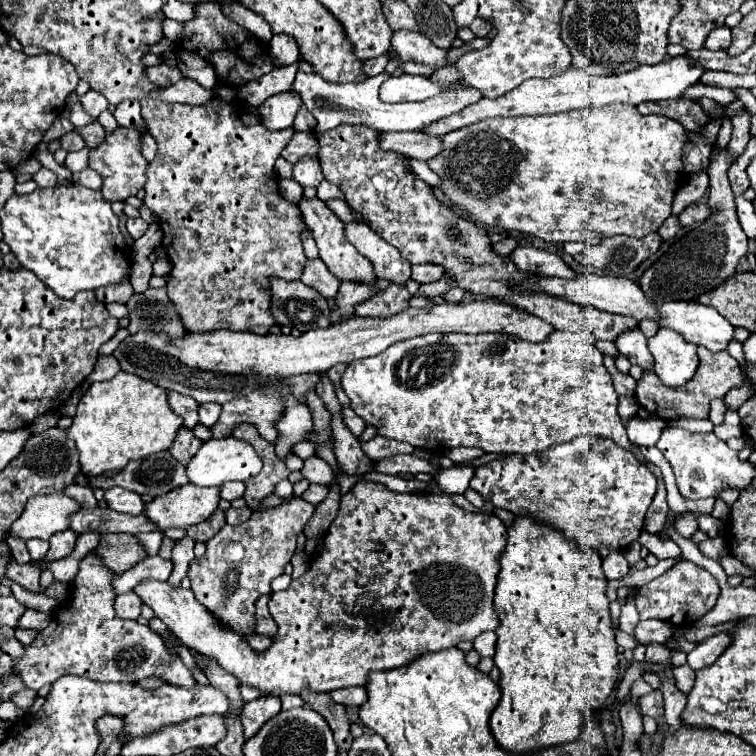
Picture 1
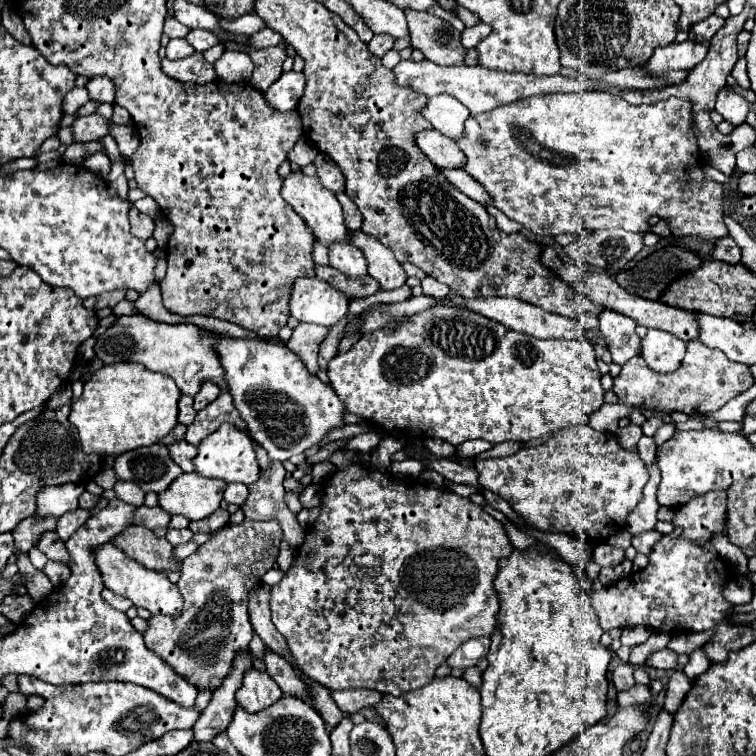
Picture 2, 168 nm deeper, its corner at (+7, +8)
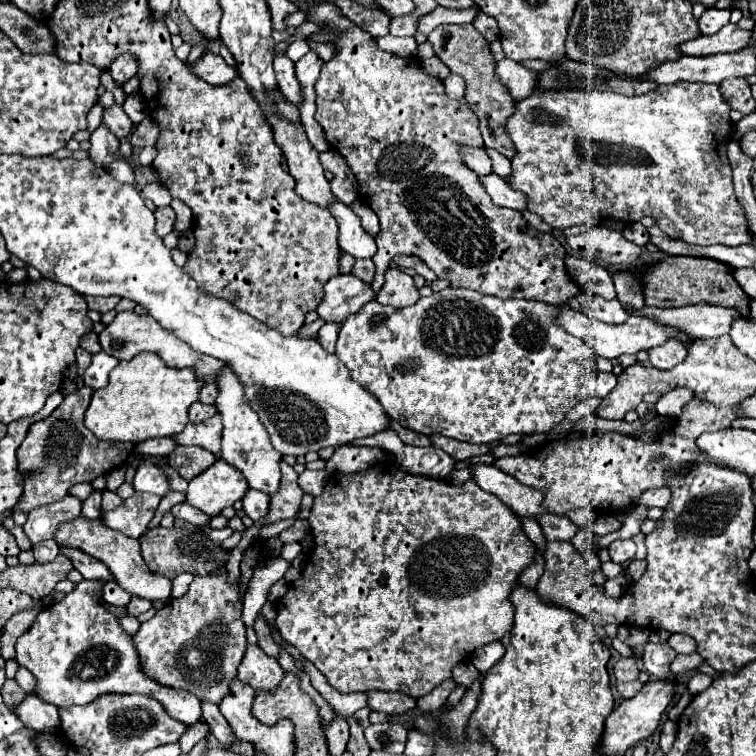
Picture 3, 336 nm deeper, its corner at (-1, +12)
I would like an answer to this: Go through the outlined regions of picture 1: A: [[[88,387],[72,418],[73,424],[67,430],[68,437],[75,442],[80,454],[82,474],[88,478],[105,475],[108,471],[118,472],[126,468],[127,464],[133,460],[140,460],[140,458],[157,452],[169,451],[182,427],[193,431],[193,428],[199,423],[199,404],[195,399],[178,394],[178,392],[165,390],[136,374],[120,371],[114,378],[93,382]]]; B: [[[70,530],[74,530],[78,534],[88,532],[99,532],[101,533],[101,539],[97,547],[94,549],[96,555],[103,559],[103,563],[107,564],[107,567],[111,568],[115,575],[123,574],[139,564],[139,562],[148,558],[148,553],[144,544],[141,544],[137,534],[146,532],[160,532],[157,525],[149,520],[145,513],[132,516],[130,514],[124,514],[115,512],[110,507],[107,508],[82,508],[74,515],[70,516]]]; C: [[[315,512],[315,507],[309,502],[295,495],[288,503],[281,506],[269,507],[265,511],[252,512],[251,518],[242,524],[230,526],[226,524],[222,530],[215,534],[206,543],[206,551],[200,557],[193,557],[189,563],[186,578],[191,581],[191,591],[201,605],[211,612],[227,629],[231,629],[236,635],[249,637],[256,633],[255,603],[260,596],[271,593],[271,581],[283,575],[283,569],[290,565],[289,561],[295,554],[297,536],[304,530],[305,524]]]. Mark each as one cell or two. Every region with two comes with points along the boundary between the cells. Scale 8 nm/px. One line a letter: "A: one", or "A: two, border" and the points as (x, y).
A: two, border (168, 391), (166, 393), (168, 405), (182, 419), (184, 426)
B: two, border (101, 534), (103, 532), (128, 532), (135, 535)
C: one

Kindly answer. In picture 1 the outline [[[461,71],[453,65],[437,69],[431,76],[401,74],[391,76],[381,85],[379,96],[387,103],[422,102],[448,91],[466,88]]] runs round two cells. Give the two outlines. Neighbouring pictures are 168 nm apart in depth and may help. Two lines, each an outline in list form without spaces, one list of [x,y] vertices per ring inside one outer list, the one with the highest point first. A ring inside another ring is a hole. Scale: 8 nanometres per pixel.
[[[446,65],[446,67],[437,69],[430,77],[434,82],[446,85],[461,79],[462,75],[461,71],[456,69],[454,65]]]
[[[401,74],[391,76],[381,85],[379,96],[387,103],[422,102],[448,91],[459,91],[466,88],[462,80],[443,85],[434,82],[430,76]]]

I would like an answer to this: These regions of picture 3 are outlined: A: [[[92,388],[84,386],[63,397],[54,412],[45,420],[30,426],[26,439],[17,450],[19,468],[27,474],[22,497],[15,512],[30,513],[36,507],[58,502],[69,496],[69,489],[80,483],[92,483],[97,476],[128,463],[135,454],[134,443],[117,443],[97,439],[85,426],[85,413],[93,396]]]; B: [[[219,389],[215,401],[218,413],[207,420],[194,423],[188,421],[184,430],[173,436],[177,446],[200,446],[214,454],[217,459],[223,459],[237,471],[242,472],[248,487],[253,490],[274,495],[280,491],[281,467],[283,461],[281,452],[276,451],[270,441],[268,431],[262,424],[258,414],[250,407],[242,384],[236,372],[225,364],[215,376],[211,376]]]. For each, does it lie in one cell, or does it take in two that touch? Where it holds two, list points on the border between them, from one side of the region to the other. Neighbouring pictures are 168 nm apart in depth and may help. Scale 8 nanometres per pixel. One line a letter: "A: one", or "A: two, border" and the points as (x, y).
A: one
B: two, border (218, 412), (222, 424), (222, 434), (220, 436), (221, 458)

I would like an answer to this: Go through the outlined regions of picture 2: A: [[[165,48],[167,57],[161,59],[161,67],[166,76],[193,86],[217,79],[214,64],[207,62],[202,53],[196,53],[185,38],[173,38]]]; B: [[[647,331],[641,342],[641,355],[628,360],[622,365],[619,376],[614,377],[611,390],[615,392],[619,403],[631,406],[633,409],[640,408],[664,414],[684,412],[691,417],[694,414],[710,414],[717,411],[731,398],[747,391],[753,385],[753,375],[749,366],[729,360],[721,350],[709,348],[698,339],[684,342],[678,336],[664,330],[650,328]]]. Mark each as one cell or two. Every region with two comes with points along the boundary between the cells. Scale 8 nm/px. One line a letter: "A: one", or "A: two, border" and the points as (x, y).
A: two, border (195, 53), (175, 60), (166, 57)
B: two, border (687, 342), (681, 363), (674, 371), (668, 373), (654, 371), (641, 355)

